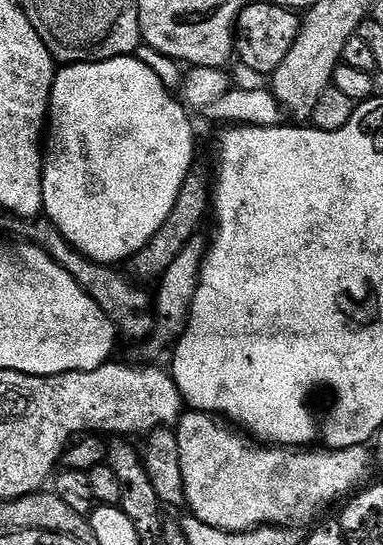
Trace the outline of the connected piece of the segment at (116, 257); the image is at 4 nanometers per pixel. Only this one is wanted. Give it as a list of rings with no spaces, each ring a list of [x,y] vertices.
[[[134,55],[116,57],[99,63],[71,63],[63,66],[55,74],[52,93],[50,94],[50,114],[48,116],[48,134],[44,139],[44,162],[42,165],[42,209],[45,218],[64,238],[86,259],[94,263],[122,265],[130,260],[137,251],[142,251],[152,237],[168,221],[176,197],[180,197],[180,185],[184,185],[186,176],[191,174],[194,163],[194,127],[190,124],[191,116],[187,108],[162,84],[160,77],[144,65]]]

